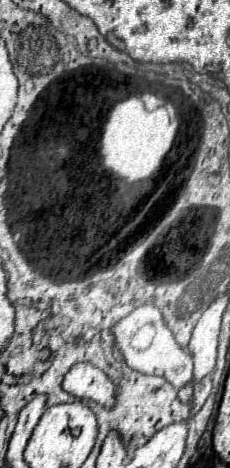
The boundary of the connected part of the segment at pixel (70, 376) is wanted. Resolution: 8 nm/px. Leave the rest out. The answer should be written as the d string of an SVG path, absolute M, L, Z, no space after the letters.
M89 362L71 366L61 386L75 398L95 400L99 404L115 404L115 384L111 384L111 380Z

